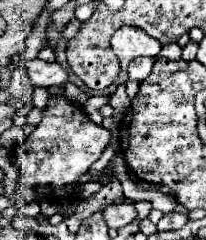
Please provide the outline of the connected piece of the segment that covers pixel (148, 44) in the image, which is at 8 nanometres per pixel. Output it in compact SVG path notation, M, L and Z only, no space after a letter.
M75 18L67 24L67 28L65 28L65 32L63 32L63 40L61 40L61 44L57 44L57 48L55 48L55 56L56 61L68 72L71 81L74 81L88 96L110 96L118 85L127 82L127 64L129 64L133 58L139 58L139 56L157 56L159 50L161 50L161 44L159 44L155 38L147 36L143 30L139 30L139 28L135 28L135 26L123 26L123 28L119 28L119 30L113 34L110 46L119 59L120 73L111 86L101 91L91 90L87 88L80 79L77 79L76 75L71 71L65 52L66 42L75 36L80 25L81 23Z

